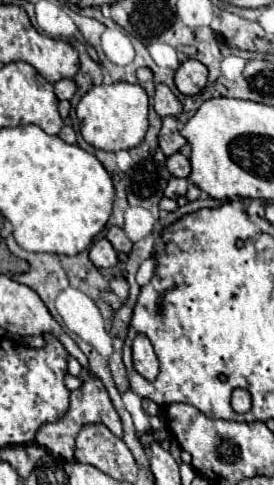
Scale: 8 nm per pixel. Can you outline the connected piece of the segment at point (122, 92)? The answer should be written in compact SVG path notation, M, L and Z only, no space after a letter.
M112 83L92 87L76 107L80 133L96 149L118 153L138 147L144 141L148 129L148 95L140 85L132 83Z

